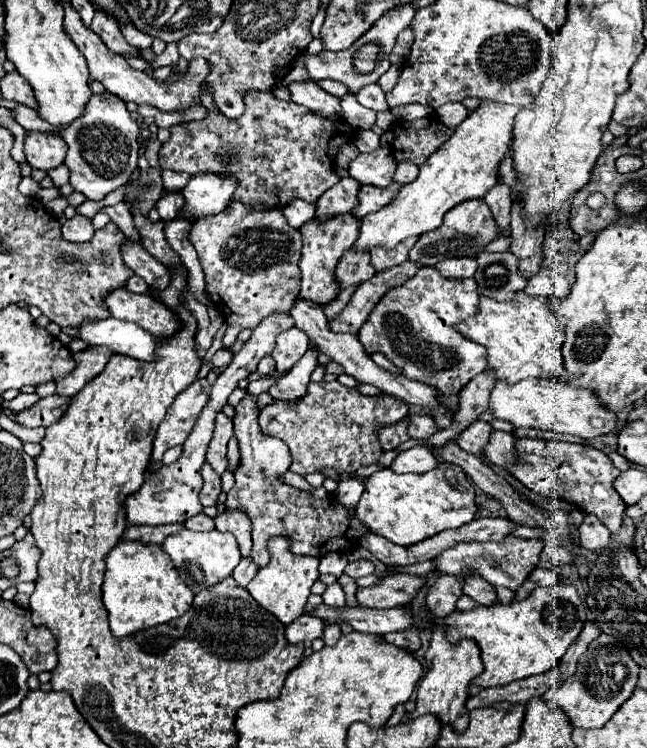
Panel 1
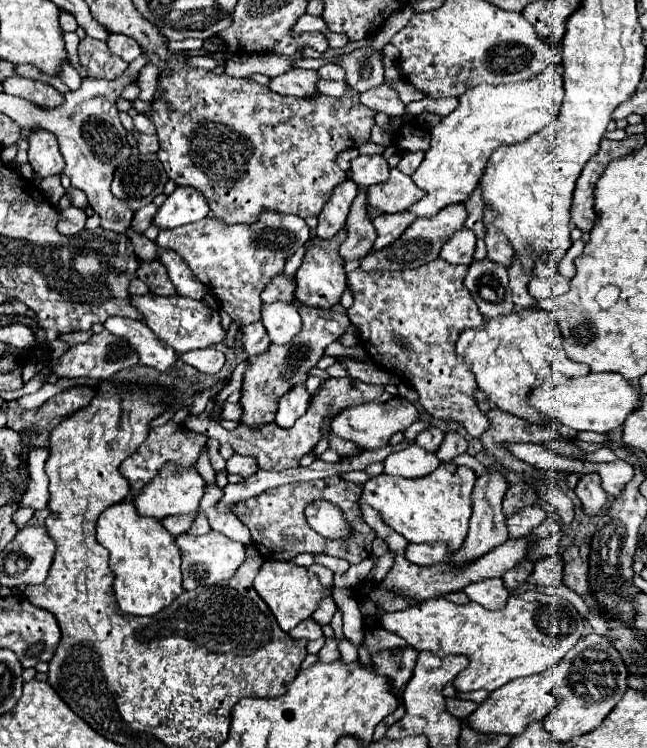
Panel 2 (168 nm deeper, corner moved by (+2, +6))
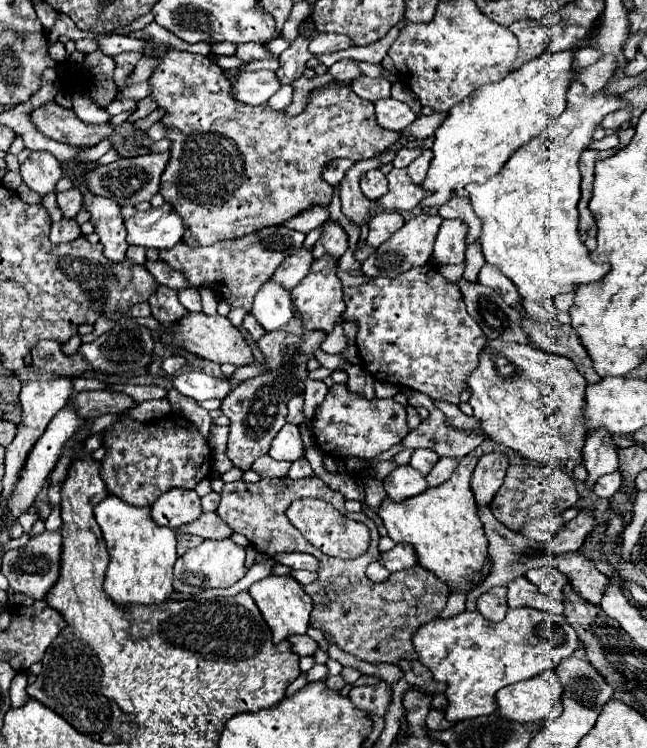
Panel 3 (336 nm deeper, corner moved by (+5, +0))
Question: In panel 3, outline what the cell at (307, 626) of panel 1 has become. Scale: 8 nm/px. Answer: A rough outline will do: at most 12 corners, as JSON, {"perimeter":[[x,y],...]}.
{"perimeter":[[308,635],[288,637],[300,657],[314,655],[318,643]]}

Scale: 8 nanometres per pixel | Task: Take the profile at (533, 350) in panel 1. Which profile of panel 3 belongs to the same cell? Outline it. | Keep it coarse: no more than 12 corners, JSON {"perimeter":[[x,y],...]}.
{"perimeter":[[500,339],[466,379],[488,439],[580,461],[586,379]]}

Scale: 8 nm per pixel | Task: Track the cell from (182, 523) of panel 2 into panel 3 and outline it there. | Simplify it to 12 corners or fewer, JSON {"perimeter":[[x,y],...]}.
{"perimeter":[[202,513],[176,529],[202,539],[226,539],[234,531],[216,515]]}

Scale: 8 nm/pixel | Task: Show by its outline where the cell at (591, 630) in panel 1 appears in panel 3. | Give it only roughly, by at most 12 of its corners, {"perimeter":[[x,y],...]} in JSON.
{"perimeter":[[430,709],[426,717],[428,729],[450,729],[440,709]]}

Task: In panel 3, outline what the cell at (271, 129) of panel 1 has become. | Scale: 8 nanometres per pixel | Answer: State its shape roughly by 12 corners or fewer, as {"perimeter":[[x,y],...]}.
{"perimeter":[[154,47],[160,195],[200,247],[330,205],[322,167],[400,139],[350,87],[304,113],[232,99]]}

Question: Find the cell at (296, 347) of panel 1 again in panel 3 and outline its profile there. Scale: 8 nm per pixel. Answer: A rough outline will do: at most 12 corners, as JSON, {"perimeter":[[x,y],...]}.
{"perimeter":[[270,279],[256,293],[252,315],[266,331],[294,317],[290,291]]}

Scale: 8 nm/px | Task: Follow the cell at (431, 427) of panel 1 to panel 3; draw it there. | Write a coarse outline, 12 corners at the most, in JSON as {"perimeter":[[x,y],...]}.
{"perimeter":[[414,451],[410,467],[428,475],[438,461],[436,451]]}

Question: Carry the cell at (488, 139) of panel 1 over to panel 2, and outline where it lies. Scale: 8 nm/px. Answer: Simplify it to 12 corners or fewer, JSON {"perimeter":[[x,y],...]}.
{"perimeter":[[561,63],[477,85],[431,129],[407,211],[435,217],[479,185],[491,153],[551,123]]}

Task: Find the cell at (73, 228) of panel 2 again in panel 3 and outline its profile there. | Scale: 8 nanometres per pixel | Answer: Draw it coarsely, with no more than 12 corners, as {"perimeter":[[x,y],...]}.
{"perimeter":[[74,219],[52,225],[50,241],[68,243],[78,239],[80,225]]}

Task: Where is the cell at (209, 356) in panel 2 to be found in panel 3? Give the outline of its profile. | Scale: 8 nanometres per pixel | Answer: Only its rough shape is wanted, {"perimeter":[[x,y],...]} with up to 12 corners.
{"perimeter":[[168,357],[162,361],[166,375],[178,373],[186,365],[184,357]]}

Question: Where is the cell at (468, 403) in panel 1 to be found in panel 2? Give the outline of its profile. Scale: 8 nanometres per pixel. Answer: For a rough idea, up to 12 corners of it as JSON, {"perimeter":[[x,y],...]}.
{"perimeter":[[447,431],[437,457],[453,459],[467,451],[467,439]]}

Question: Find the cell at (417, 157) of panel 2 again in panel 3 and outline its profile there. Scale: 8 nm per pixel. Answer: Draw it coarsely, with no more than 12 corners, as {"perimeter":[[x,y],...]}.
{"perimeter":[[432,151],[408,165],[408,175],[414,183],[426,179],[426,171],[432,161]]}

